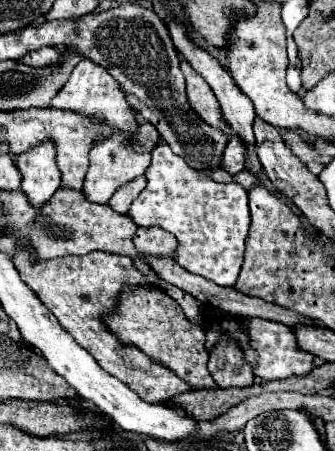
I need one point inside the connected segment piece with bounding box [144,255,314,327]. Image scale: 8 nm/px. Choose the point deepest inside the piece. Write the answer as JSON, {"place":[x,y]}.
{"place":[227,299]}

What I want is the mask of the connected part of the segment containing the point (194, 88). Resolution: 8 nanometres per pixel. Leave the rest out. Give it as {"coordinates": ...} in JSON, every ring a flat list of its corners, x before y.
{"coordinates":[[182,61,180,69,182,69,184,79,186,79,186,93,190,99,190,107,194,107,194,111,200,115,200,119,204,119,212,127,216,125,220,131,230,133,230,129,226,129,226,125,224,125,218,99,214,97,210,85,190,67,188,61]]}

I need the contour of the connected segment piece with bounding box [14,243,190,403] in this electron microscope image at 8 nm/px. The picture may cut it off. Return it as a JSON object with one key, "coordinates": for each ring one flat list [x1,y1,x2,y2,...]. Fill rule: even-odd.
{"coordinates":[[30,243,18,245,16,253,14,253,14,263,22,275,22,281,40,297,40,301,56,315,58,323,62,325,62,329,66,333,70,333,76,343,80,347,84,347,94,359,96,363,108,371,110,375,118,377,122,383,126,383,132,391,136,391,144,401,148,403,164,403,174,395,180,395,184,391,190,391,190,385,186,381,182,381,174,371,170,371,168,367,160,367,160,363,154,363,152,359,148,359,142,351,138,351,132,345,124,345,122,341,118,341,118,337,114,337,104,325,102,325,102,315,110,313,116,307,116,297,122,291,124,283,140,283,144,281,146,285,164,285,164,281,148,281,144,275,140,275,140,271,134,269,132,259,124,257,124,255,112,255,106,251,92,251,88,255,82,257,58,257,58,259,50,259,50,261,40,261,36,259,36,251,30,247]]}

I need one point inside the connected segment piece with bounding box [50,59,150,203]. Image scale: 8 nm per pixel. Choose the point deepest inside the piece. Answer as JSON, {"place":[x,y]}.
{"place":[90,90]}

